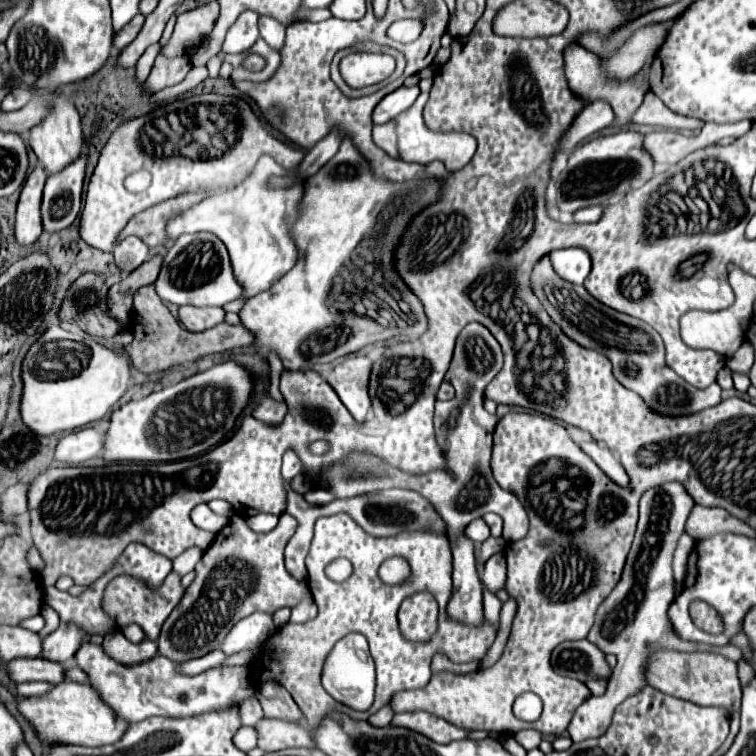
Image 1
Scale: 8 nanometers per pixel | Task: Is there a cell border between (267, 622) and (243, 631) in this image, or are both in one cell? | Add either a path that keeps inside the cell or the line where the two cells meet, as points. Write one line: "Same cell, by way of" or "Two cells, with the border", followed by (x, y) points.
Same cell, by way of (256, 629)

